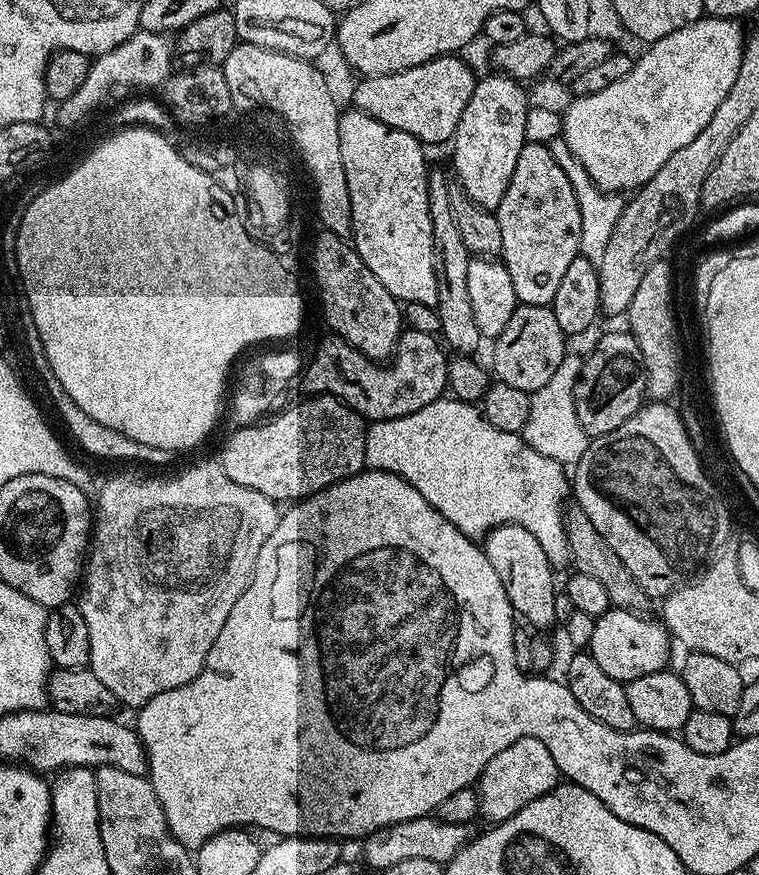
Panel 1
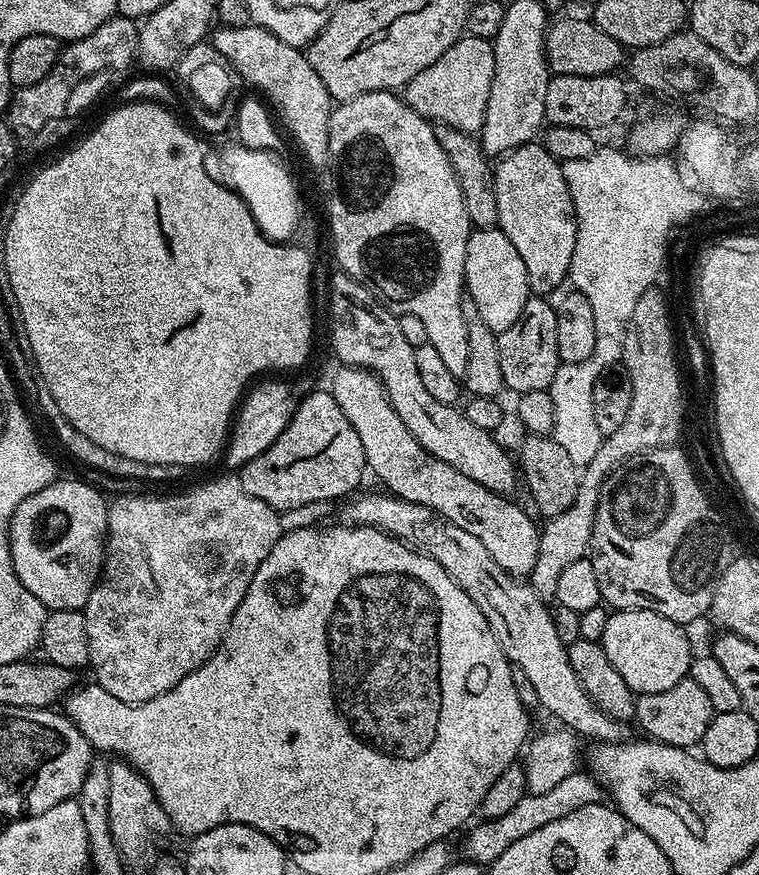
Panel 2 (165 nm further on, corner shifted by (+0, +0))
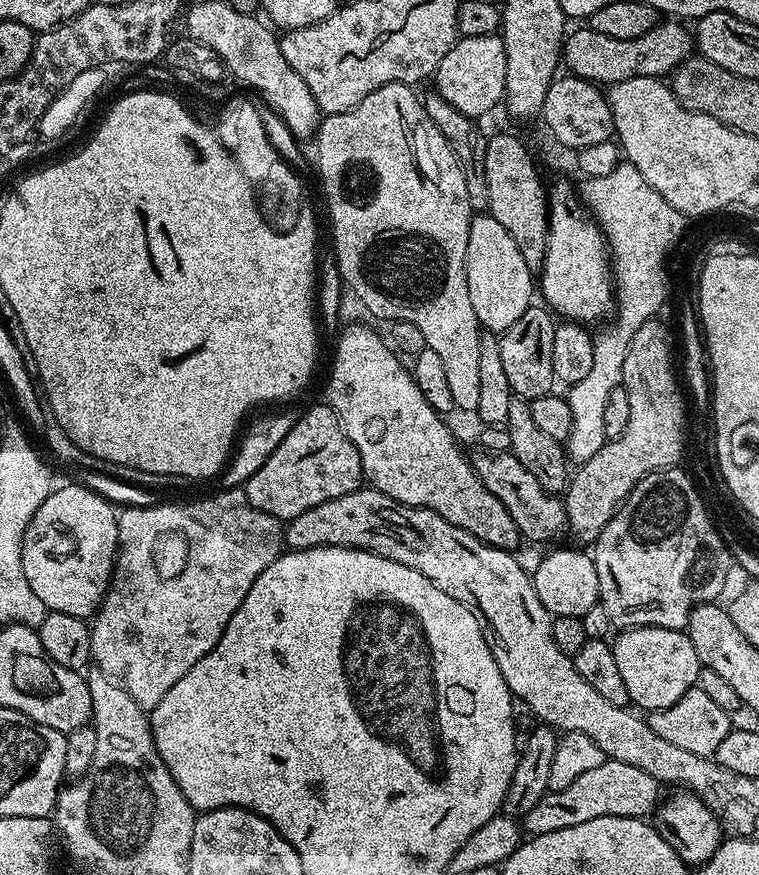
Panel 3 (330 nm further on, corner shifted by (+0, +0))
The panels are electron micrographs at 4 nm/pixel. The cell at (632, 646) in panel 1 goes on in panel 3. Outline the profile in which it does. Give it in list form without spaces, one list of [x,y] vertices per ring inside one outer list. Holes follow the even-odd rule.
[[[629,628],[611,641],[614,663],[626,682],[626,694],[637,709],[645,708],[651,714],[666,706],[674,706],[682,694],[697,687],[701,662],[694,642],[690,642],[687,631],[679,628]]]

